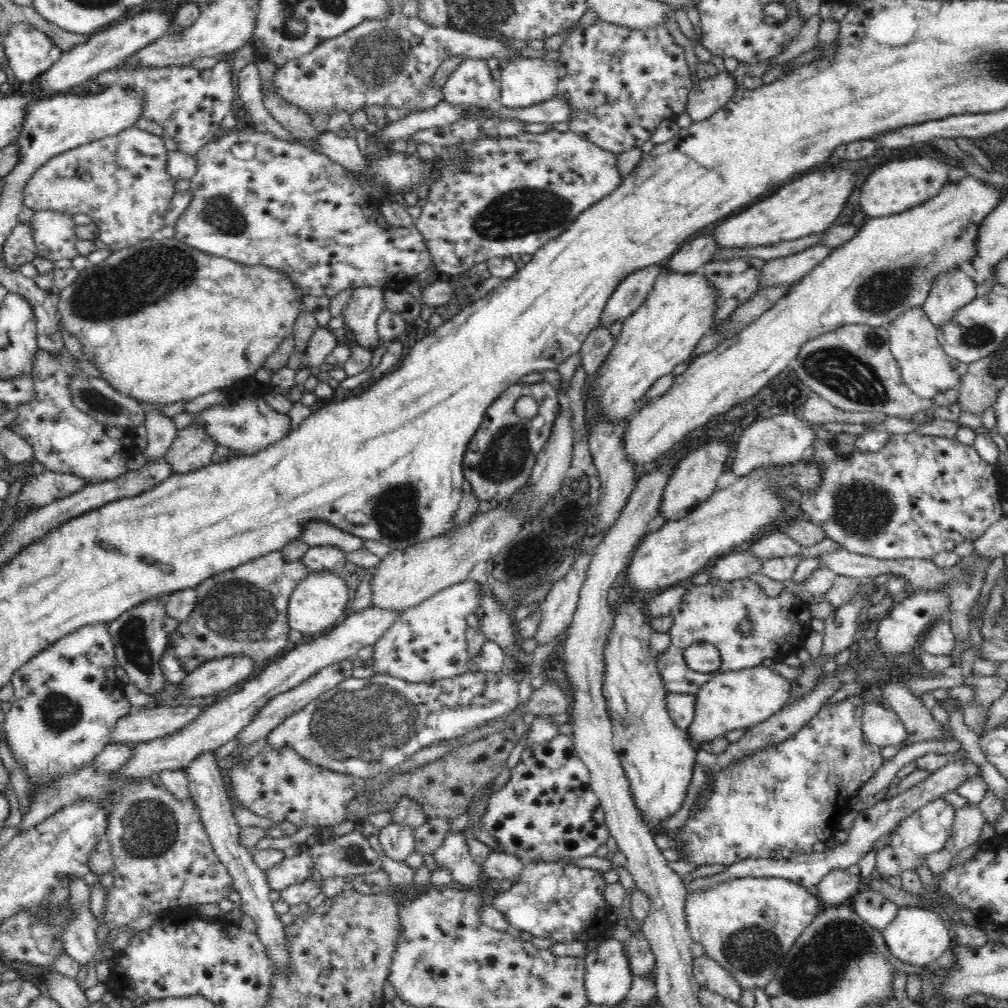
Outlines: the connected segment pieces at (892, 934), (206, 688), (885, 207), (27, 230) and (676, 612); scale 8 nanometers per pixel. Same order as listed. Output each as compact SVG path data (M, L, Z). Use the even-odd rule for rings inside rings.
M900 907L892 922L889 922L883 930L883 937L892 956L899 958L902 962L914 964L914 966L928 966L948 950L952 934L938 913L920 907Z
M228 656L202 664L180 682L178 696L202 698L218 694L241 680L247 680L255 666L255 660L248 656Z
M912 158L890 162L874 170L864 181L861 188L860 204L867 216L887 217L920 206L934 198L949 181L949 165L934 158Z
M20 222L15 227L12 234L6 238L3 259L10 270L19 272L20 266L32 262L39 254L34 243L34 231L29 223Z
M749 578L734 581L710 579L707 584L700 586L692 583L686 589L687 592L684 594L683 600L670 613L673 619L672 628L669 632L671 636L670 647L663 654L653 652L658 660L658 670L660 671L664 688L669 693L696 695L700 687L711 681L717 674L758 667L762 665L765 659L783 660L796 652L802 646L801 643L805 636L811 632L809 627L813 617L809 607L798 612L792 610L794 602L798 600L790 598L785 589L780 595L772 598L766 596L764 589L749 580ZM745 619L750 621L753 627L752 633L748 636L742 635L740 630L738 630L740 623ZM702 643L709 643L718 648L722 656L722 663L717 671L707 673L696 672L695 670L690 670L690 667L687 666L684 656L686 648L692 646L692 644Z

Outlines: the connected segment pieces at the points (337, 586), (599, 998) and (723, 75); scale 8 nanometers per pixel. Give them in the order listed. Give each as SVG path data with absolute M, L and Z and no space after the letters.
M313 571L308 578L294 588L288 602L288 621L290 627L302 635L318 634L331 626L338 625L344 619L344 612L350 601L348 586L338 574L332 571Z
M603 939L585 956L585 989L589 1004L614 1007L630 990L634 978L624 943Z
M727 70L707 79L700 79L690 91L685 112L692 123L707 120L730 102L737 88L737 82Z

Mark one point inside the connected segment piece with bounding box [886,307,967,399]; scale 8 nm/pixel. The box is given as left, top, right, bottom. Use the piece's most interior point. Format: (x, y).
(927, 370)

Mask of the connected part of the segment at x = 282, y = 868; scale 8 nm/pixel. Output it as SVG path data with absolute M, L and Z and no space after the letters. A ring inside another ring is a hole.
M304 849L295 856L286 857L280 864L276 864L266 871L265 874L271 890L281 891L310 877L314 868L314 861L312 861L310 853Z

